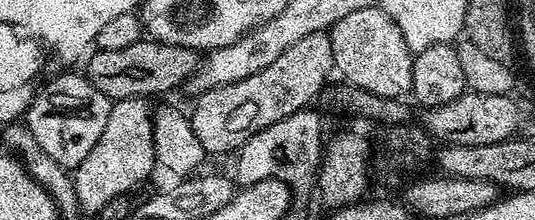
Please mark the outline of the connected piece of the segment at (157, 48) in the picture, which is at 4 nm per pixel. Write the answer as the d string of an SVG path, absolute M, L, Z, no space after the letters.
M150 37L138 39L125 49L96 50L94 54L86 60L88 61L85 68L86 77L94 87L101 89L101 93L105 93L105 97L112 101L163 95L166 91L182 88L195 74L201 62L200 52L193 50L192 47L165 45Z

